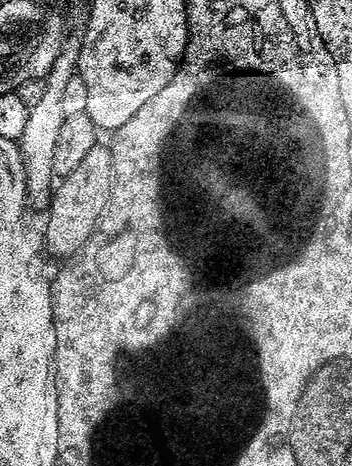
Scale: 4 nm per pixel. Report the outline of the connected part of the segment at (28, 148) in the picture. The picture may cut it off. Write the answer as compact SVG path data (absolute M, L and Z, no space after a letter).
M77 38L66 39L59 50L59 56L55 58L55 62L49 70L49 75L44 77L43 83L45 93L43 98L39 98L39 102L35 102L35 106L29 108L29 117L27 118L27 126L23 129L20 138L21 157L25 163L25 190L30 201L33 200L42 206L48 205L51 200L51 193L55 188L55 175L53 173L52 159L55 155L55 142L58 141L59 128L63 125L66 114L63 110L63 89L67 86L67 82L71 80L77 71L77 59L79 58L79 50L81 49L81 41Z

